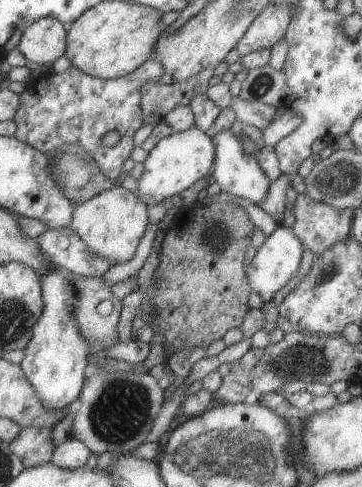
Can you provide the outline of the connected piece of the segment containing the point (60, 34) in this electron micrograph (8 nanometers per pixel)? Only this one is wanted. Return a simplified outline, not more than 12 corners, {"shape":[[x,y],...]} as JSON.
{"shape":[[42,16],[23,28],[18,51],[52,64],[66,50],[66,30]]}

